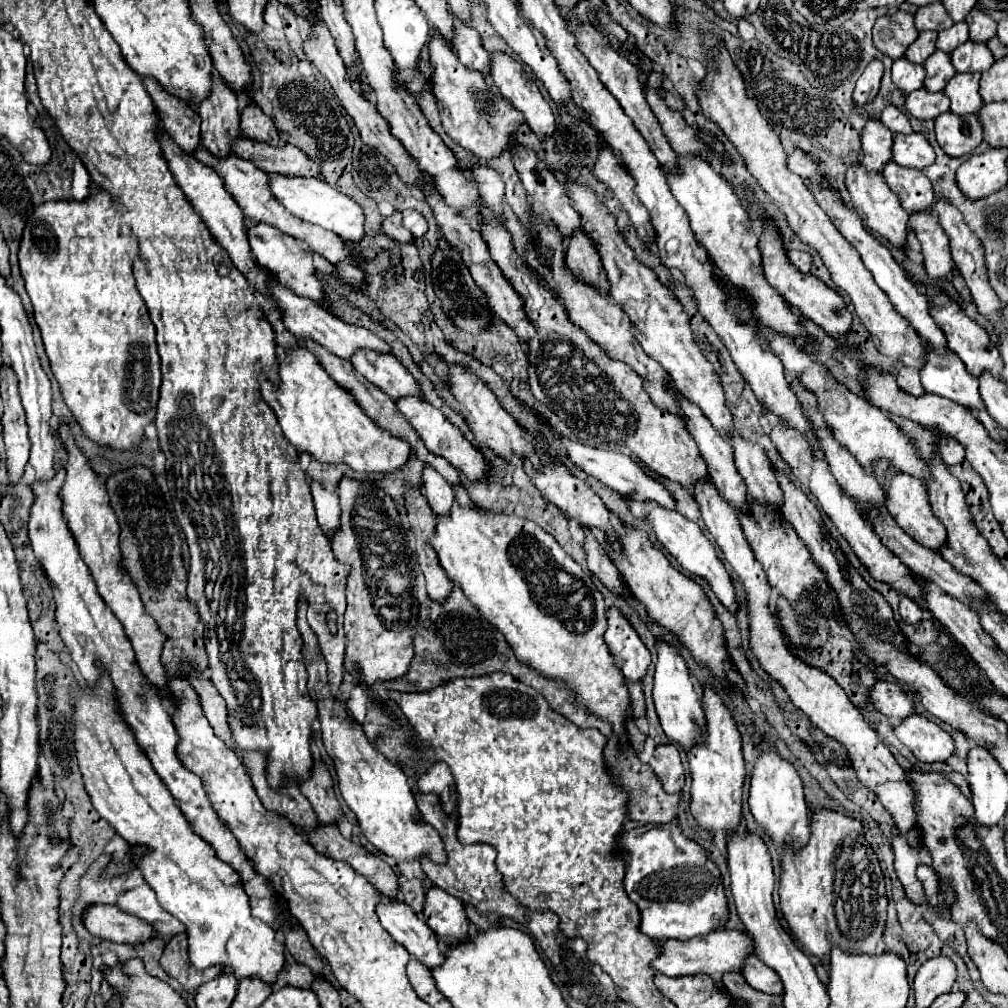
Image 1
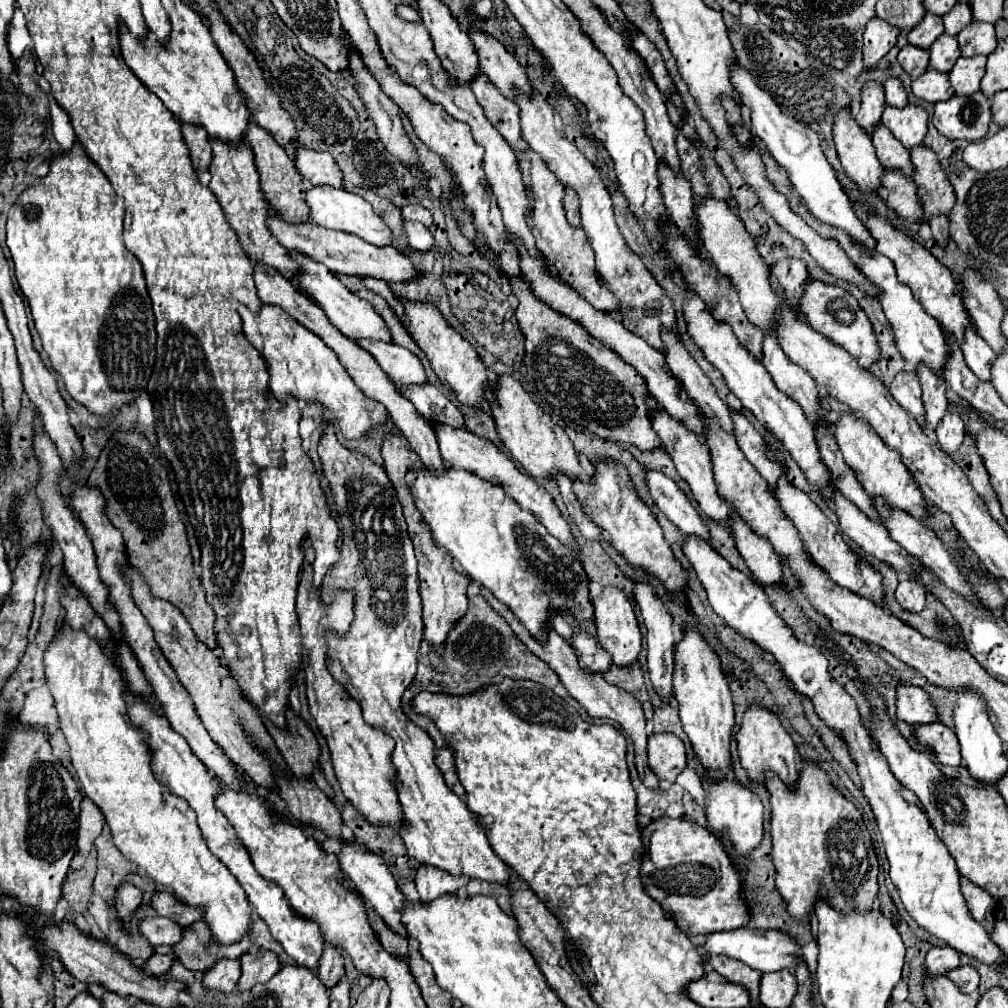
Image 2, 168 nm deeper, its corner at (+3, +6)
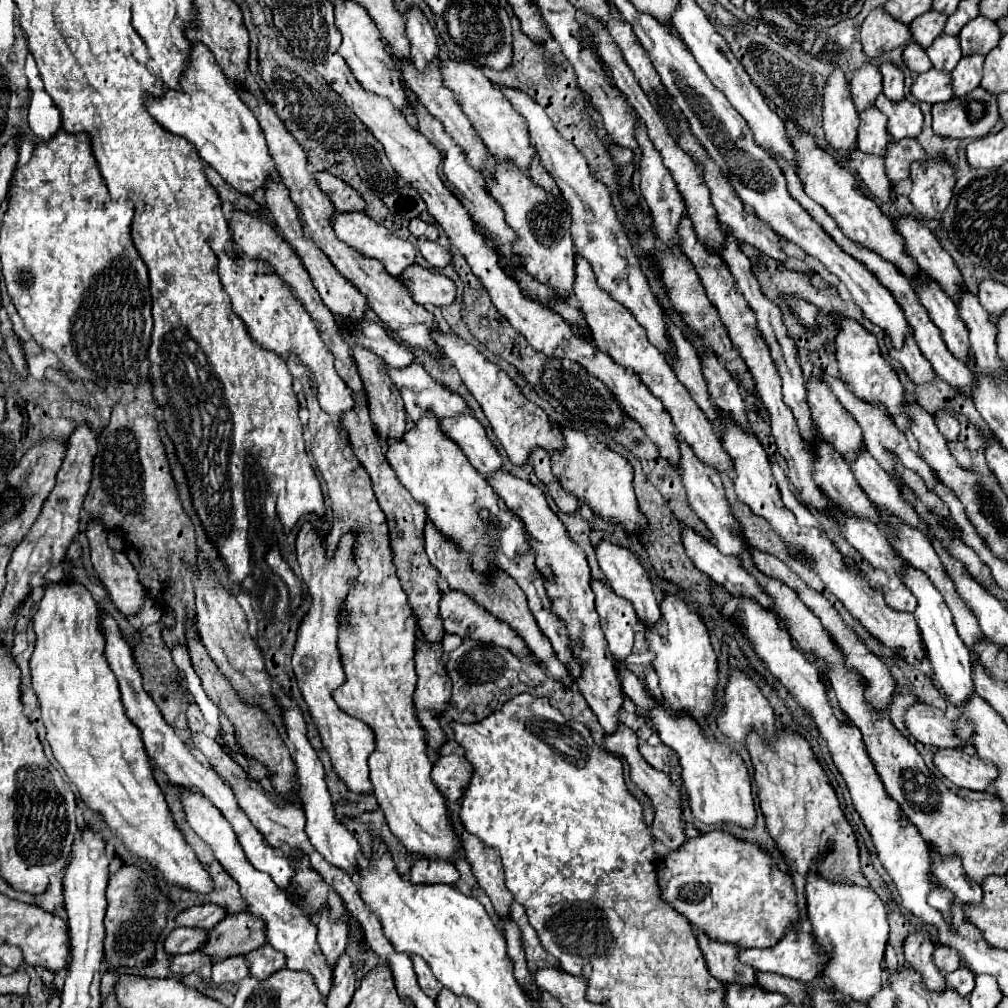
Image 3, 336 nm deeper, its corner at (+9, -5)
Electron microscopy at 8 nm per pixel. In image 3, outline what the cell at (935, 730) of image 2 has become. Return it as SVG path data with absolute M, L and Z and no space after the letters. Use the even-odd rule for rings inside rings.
M955 748L939 750L935 754L935 766L955 786L977 792L991 790L989 782L997 778L997 766L993 766L991 762L981 762L977 754L967 754L965 750L955 750Z

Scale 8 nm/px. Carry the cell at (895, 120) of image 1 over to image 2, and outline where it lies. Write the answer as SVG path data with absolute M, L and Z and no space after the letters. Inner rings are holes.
M893 77L883 87L885 87L885 103L889 107L905 107L907 105L907 95L905 95L905 89L899 79Z

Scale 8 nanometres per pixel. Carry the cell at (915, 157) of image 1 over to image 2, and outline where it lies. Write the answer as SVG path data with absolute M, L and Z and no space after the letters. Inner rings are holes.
M905 105L903 109L885 107L881 123L907 147L907 151L911 151L925 139L927 111L917 105Z

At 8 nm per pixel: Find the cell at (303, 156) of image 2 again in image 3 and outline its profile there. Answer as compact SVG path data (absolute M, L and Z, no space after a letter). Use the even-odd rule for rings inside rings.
M317 172L315 178L321 190L335 204L337 212L363 212L365 210L365 200L361 198L361 194L353 190L349 184L345 184L343 180L335 178L329 172Z

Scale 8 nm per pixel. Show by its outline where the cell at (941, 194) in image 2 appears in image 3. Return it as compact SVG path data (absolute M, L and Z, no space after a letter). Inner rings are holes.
M903 138L901 142L889 142L885 152L885 172L891 182L909 178L909 166L913 160L923 160L927 154L915 138Z

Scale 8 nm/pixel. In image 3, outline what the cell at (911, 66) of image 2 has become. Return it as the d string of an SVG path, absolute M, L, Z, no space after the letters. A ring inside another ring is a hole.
M913 40L905 46L903 58L905 58L905 64L909 66L909 70L913 74L921 74L921 72L927 72L933 68L927 52L921 46L917 46L917 42L913 42Z

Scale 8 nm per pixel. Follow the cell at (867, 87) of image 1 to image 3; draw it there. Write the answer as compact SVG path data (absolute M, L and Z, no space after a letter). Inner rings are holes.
M883 6L871 10L861 26L861 42L867 58L875 58L885 50L899 48L911 40L909 24L897 22L897 18L885 14Z

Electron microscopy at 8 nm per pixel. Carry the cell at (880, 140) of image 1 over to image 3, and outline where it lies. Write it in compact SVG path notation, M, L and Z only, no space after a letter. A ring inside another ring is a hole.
M865 62L857 74L853 74L851 78L851 96L853 102L857 106L857 110L865 110L869 106L873 106L875 98L881 92L881 72L879 66L873 62Z

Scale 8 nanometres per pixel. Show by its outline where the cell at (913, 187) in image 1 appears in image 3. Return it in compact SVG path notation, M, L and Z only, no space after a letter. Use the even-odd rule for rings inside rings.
M871 106L869 110L859 112L859 126L857 126L857 144L867 154L885 154L885 146L891 140L887 132L885 116Z

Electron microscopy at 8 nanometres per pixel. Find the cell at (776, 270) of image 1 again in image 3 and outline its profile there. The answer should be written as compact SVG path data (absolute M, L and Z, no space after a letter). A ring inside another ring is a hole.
M841 320L841 328L837 334L837 362L839 362L839 372L841 380L851 384L853 394L869 404L881 404L885 406L887 414L895 422L895 426L901 432L907 432L909 428L909 416L905 412L907 402L905 402L905 390L903 384L899 382L899 376L895 368L881 356L881 350L877 346L877 340L871 332L867 332L861 324L855 320Z

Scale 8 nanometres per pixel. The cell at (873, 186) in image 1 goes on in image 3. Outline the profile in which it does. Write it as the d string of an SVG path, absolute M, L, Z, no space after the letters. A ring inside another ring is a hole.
M841 70L825 82L823 90L823 128L827 142L841 154L849 154L857 146L857 108L849 94L849 82Z

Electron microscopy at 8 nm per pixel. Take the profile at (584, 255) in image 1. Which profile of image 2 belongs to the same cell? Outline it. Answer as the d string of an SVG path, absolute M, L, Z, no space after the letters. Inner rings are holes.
M565 189L563 207L565 207L565 211L567 211L567 221L569 221L573 227L579 227L579 225L581 225L581 219L579 219L579 199L577 199L577 195L575 195L573 189Z

